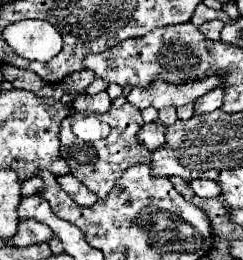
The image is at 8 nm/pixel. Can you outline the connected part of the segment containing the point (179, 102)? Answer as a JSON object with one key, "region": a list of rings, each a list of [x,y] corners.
{"region":[[[207,76],[207,80],[195,80],[191,84],[181,84],[181,86],[159,82],[149,90],[131,90],[127,94],[127,102],[139,110],[149,108],[149,106],[157,110],[167,108],[167,106],[181,108],[189,102],[195,102],[199,96],[213,90],[215,86],[219,86],[219,76]]]}

